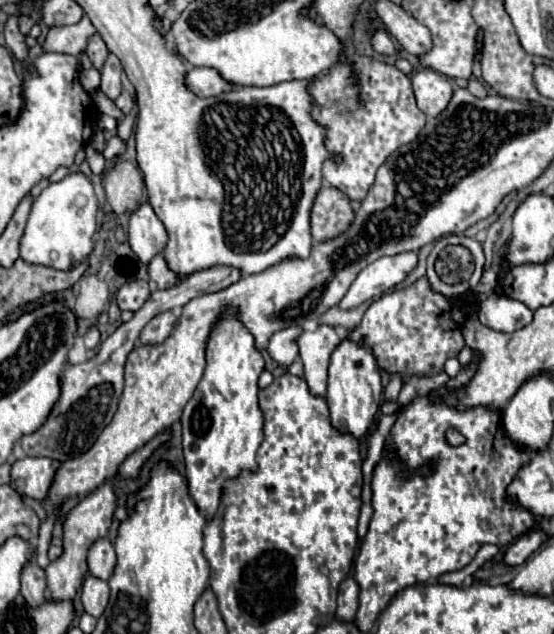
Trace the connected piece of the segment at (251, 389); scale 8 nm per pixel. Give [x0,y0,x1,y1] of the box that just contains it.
[183,311,265,519]

